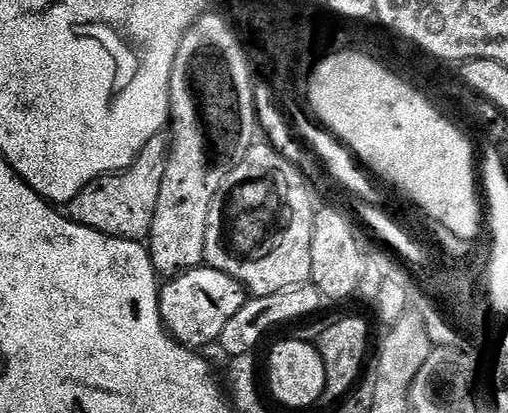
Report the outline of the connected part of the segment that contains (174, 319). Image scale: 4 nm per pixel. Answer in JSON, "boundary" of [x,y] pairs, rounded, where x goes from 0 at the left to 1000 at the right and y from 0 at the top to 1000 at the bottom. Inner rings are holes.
{"boundary":[[[413,646],[354,661],[335,673],[313,705],[321,789],[346,826],[386,850],[398,847],[398,835],[421,838],[435,801],[443,801],[443,782],[451,782],[451,772],[459,772],[488,726],[490,712],[472,680],[443,666],[443,656]]]}

